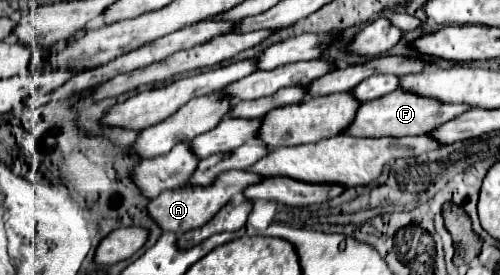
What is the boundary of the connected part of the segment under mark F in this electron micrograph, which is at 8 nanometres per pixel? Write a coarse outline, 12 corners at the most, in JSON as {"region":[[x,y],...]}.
{"region":[[396,89],[362,103],[346,135],[420,135],[468,105]]}

